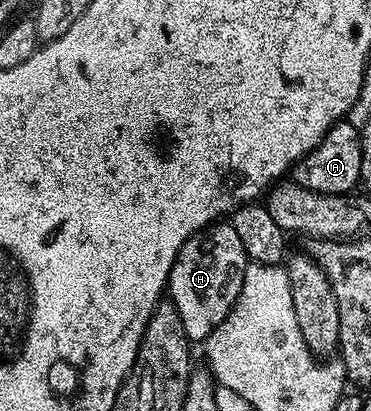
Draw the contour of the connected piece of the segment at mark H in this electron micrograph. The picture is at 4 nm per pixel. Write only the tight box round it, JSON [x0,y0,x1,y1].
[166,223,248,343]

